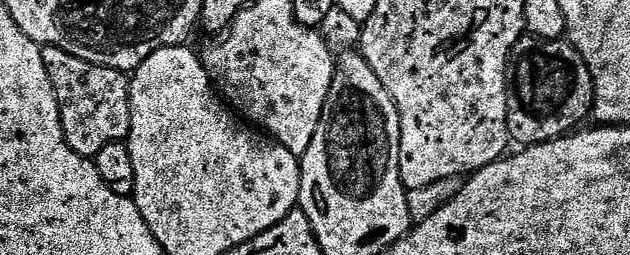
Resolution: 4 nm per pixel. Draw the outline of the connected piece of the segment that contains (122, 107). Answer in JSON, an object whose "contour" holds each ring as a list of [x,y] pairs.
{"contour":[[[48,46],[43,60],[59,99],[67,143],[78,155],[97,157],[105,145],[122,143],[132,134],[131,85],[124,72],[81,61],[60,47]]]}

